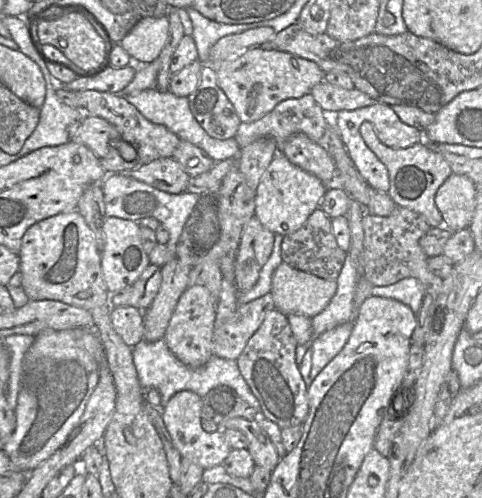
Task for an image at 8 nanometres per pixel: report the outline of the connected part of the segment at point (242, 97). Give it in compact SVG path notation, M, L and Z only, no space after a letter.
M251 48L233 60L223 61L216 68L218 85L234 106L240 121L261 119L286 99L301 98L325 80L325 72L317 63L295 54L263 48Z

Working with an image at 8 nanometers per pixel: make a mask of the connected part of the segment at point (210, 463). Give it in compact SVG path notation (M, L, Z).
M182 390L175 393L168 401L162 412L162 418L173 444L182 458L189 458L195 461L205 470L222 465L231 448L223 429L212 433L203 430L201 412L202 398L192 391Z

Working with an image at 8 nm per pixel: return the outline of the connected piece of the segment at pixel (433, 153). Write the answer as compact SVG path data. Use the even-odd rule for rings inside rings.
M367 121L361 124L360 134L366 145L387 167L390 180L388 194L396 206L406 207L421 214L430 227L444 226L442 215L436 206L435 195L453 172L443 155L425 140L408 148L390 148L378 139L373 125Z

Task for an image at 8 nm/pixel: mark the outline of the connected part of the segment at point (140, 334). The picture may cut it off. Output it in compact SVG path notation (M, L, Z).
M133 306L113 308L111 322L126 345L133 347L144 339L143 311Z

